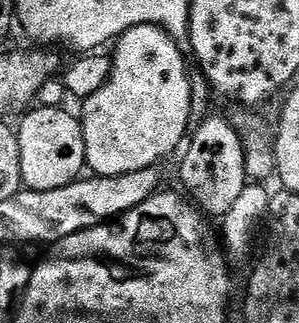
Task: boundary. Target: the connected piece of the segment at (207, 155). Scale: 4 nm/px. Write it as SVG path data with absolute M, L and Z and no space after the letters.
M215 114L206 116L205 120L193 129L181 156L182 184L187 192L185 195L207 217L226 216L248 185L241 138L237 130L230 125L229 119L225 115L223 117Z

